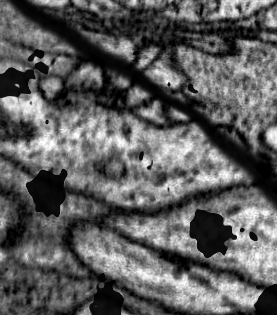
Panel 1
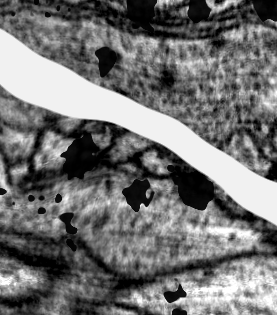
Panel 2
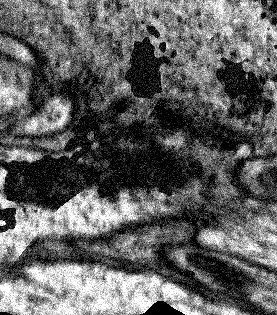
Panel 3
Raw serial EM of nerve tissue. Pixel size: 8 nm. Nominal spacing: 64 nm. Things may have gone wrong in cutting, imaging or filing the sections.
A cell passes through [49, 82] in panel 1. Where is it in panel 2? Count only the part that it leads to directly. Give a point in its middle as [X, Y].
[19, 173]

